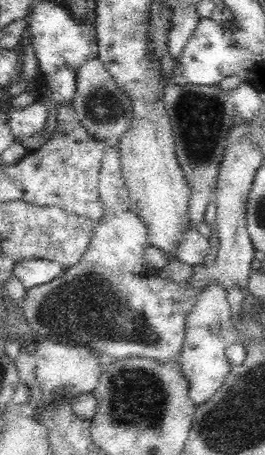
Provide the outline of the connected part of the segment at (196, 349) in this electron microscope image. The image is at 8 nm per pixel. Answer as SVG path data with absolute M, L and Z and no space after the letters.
M220 284L206 285L186 317L183 348L177 359L184 378L188 380L189 397L197 406L206 403L224 383L232 367L225 351L236 342L240 339L227 302L227 289Z

